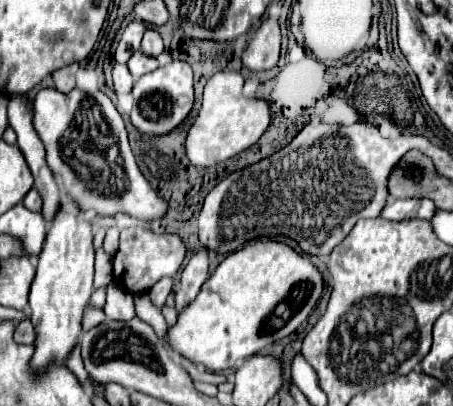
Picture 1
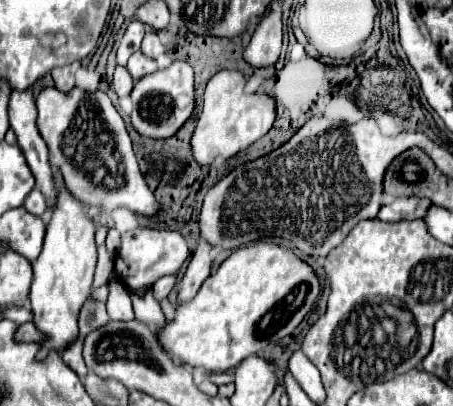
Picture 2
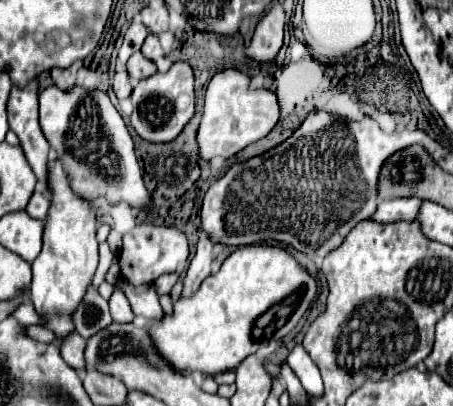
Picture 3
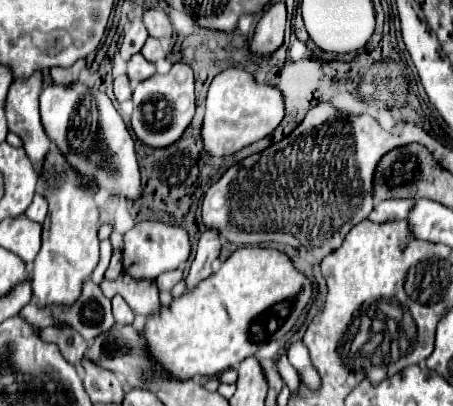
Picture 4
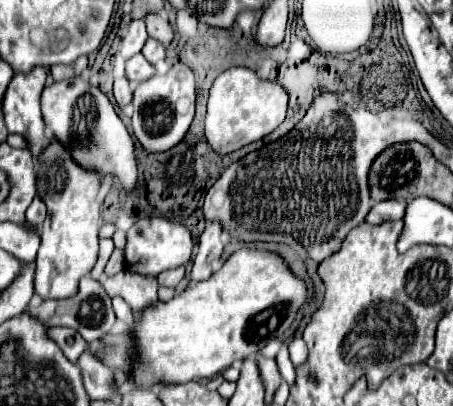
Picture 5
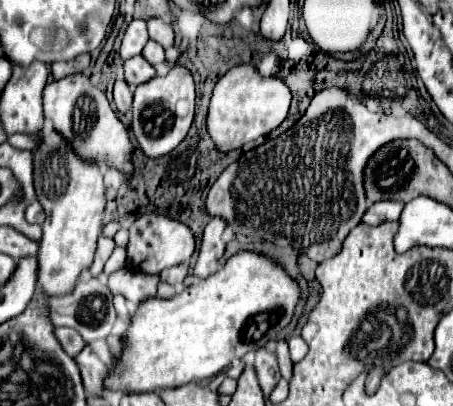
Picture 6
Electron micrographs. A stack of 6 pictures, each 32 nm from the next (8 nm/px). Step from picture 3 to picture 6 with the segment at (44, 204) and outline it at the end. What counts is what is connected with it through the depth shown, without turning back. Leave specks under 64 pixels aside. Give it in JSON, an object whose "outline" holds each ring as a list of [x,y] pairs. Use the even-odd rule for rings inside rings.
{"outline":[[[34,202],[26,208],[26,222],[44,222],[44,210],[38,202]]]}

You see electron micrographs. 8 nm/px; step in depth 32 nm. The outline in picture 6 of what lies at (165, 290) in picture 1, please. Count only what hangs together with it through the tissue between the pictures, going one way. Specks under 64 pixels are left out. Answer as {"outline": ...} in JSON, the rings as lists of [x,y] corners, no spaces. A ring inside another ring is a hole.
{"outline":[[[178,264],[178,266],[172,266],[164,272],[160,272],[160,280],[168,282],[168,284],[174,284],[174,282],[182,282],[188,274],[188,264]]]}

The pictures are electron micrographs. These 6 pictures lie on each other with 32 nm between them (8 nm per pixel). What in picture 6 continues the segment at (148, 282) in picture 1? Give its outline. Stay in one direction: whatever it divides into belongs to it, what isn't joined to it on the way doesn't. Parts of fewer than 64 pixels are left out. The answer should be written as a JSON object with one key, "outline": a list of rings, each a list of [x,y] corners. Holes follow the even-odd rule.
{"outline":[[[142,214],[132,226],[130,226],[130,242],[128,242],[128,260],[134,268],[148,272],[148,274],[160,274],[164,268],[170,268],[174,264],[190,262],[190,256],[194,254],[196,242],[192,230],[164,214]]]}

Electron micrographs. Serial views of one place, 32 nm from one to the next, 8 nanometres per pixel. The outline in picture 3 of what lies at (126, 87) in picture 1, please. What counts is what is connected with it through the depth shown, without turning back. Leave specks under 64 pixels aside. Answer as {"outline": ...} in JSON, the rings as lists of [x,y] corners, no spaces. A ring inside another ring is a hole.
{"outline":[[[118,72],[118,74],[114,76],[114,82],[112,82],[112,86],[114,86],[114,94],[116,94],[116,98],[118,98],[118,100],[122,100],[122,98],[128,98],[128,96],[132,94],[130,78],[128,78],[128,74],[126,74],[126,72]]]}

